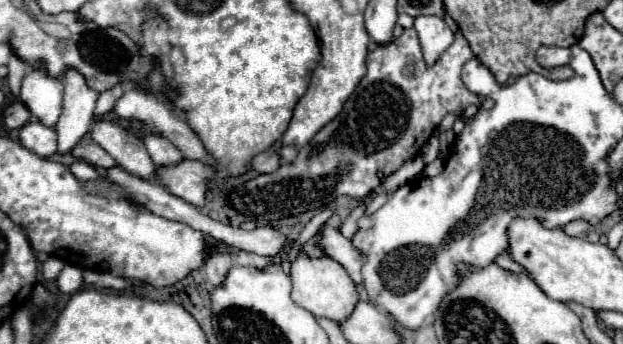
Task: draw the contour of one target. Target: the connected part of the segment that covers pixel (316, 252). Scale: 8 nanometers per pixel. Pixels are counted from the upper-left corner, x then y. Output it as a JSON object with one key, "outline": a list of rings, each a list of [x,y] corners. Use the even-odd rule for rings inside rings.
{"outline":[[[314,235],[310,241],[306,241],[306,243],[302,245],[302,249],[300,249],[298,253],[300,253],[300,255],[306,255],[306,257],[312,257],[312,259],[326,257],[326,253],[324,253],[324,249],[318,245],[318,241],[320,241],[320,235]]]}

